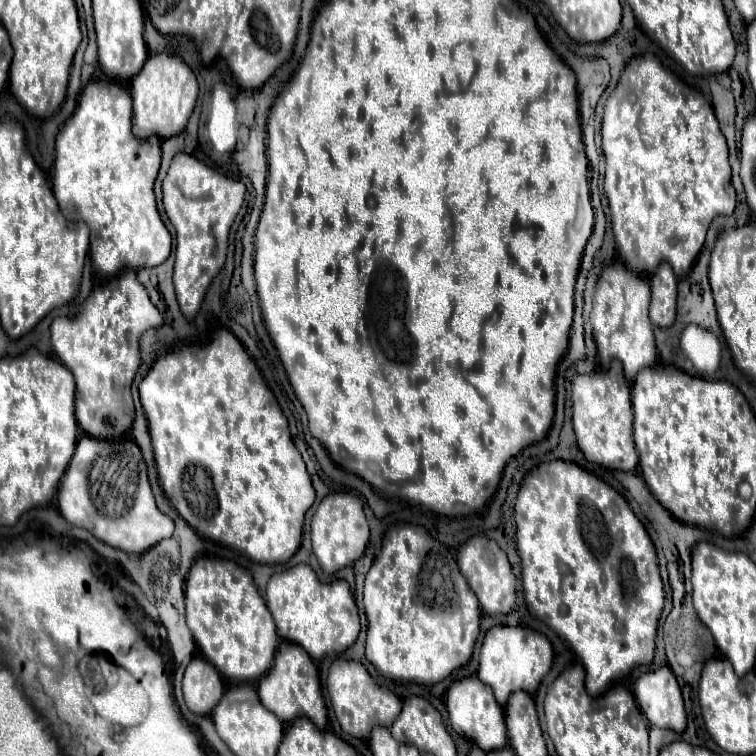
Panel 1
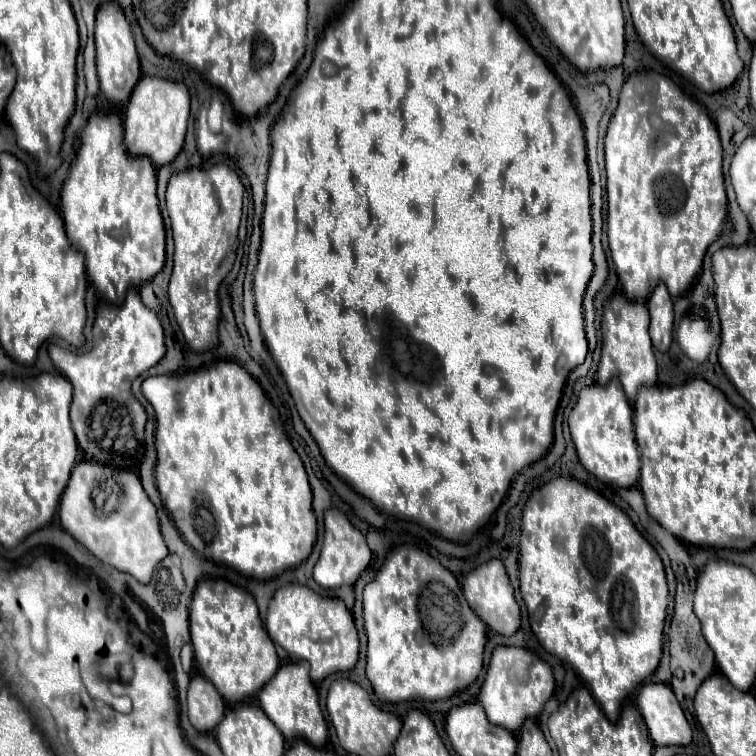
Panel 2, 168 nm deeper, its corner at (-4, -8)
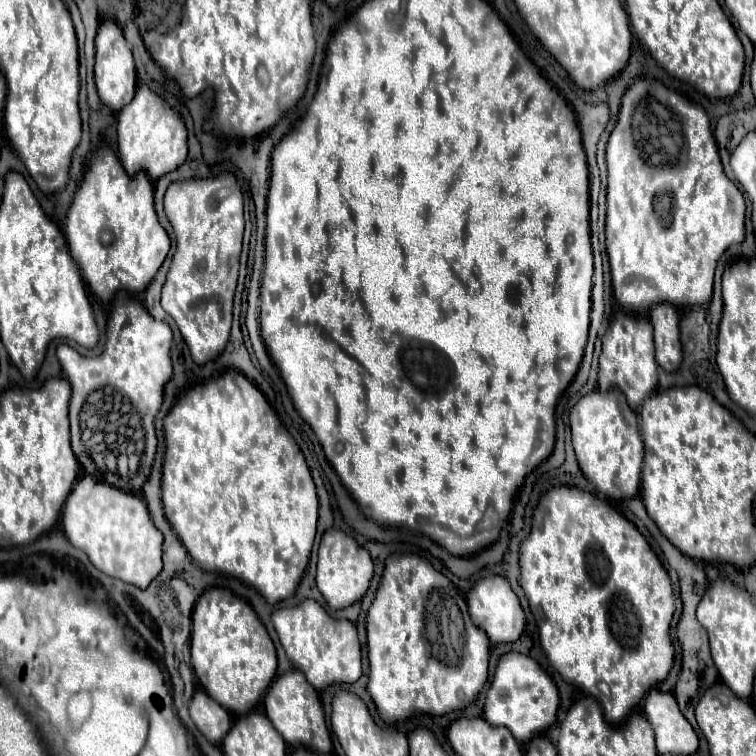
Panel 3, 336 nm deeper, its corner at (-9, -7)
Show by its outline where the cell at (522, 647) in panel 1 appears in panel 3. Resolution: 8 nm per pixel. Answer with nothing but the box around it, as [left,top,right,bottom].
[484,653,558,741]

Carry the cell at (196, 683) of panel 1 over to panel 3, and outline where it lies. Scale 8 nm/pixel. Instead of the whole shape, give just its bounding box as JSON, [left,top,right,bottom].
[190,689,232,745]

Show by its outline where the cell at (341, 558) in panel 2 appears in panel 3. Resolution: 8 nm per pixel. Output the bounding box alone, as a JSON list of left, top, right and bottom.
[316,529,374,611]

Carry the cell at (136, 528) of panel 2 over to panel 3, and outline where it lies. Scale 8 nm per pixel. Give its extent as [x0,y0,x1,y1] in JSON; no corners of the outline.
[62,475,162,589]

